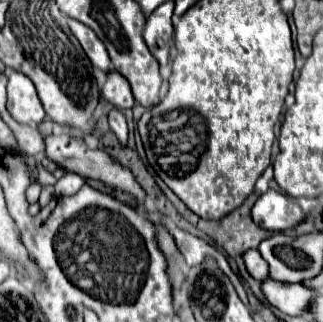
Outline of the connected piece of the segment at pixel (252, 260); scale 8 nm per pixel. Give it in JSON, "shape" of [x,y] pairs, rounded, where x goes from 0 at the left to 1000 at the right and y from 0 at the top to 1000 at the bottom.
{"shape":[[[774,773],[768,786],[755,786],[755,811],[762,811],[768,848],[774,848],[786,866],[817,873],[817,866],[836,860],[836,854],[830,854],[830,823],[824,823],[824,811],[811,804],[811,792],[799,786],[799,773]]]}

